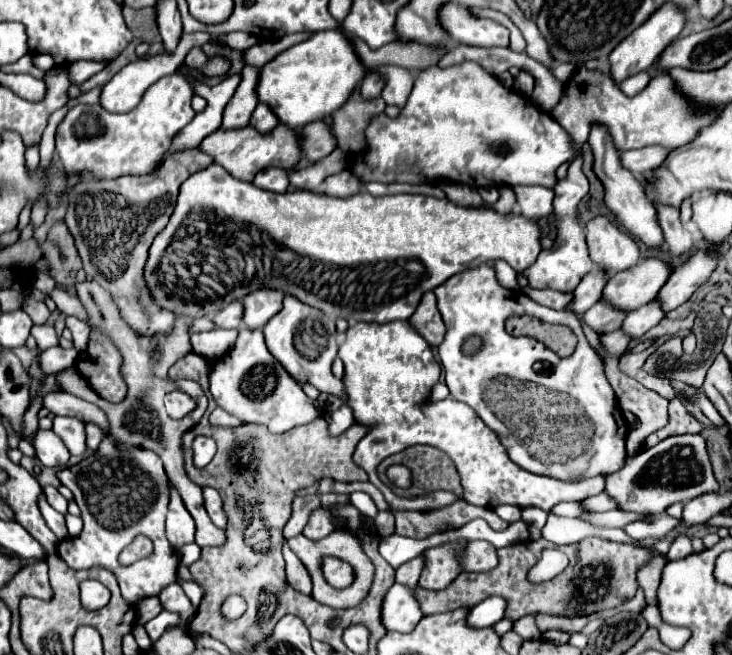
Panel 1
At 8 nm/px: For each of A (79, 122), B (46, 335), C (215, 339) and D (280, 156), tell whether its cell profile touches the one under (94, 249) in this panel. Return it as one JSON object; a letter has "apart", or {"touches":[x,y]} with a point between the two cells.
{"A":{"touches":[122,175]},"B":"apart","C":"apart","D":{"touches":[207,154]}}

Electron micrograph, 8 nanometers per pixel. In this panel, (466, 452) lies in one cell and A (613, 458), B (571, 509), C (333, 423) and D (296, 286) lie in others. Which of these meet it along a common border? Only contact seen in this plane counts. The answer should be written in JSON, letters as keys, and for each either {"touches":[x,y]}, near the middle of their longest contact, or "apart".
{"A":{"touches":[508,454]},"B":{"touches":[564,501]},"C":{"touches":[340,407]},"D":{"touches":[377,323]}}

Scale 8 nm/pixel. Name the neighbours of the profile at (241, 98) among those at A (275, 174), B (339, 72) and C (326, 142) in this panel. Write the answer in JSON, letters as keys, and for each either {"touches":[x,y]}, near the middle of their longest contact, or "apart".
{"A":"apart","B":{"touches":[255,86]},"C":"apart"}

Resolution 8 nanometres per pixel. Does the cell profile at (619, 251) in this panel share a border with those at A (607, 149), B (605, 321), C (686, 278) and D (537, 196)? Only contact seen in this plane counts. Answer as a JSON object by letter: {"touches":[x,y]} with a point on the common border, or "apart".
{"A":{"touches":[621,227]},"B":"apart","C":"apart","D":"apart"}

